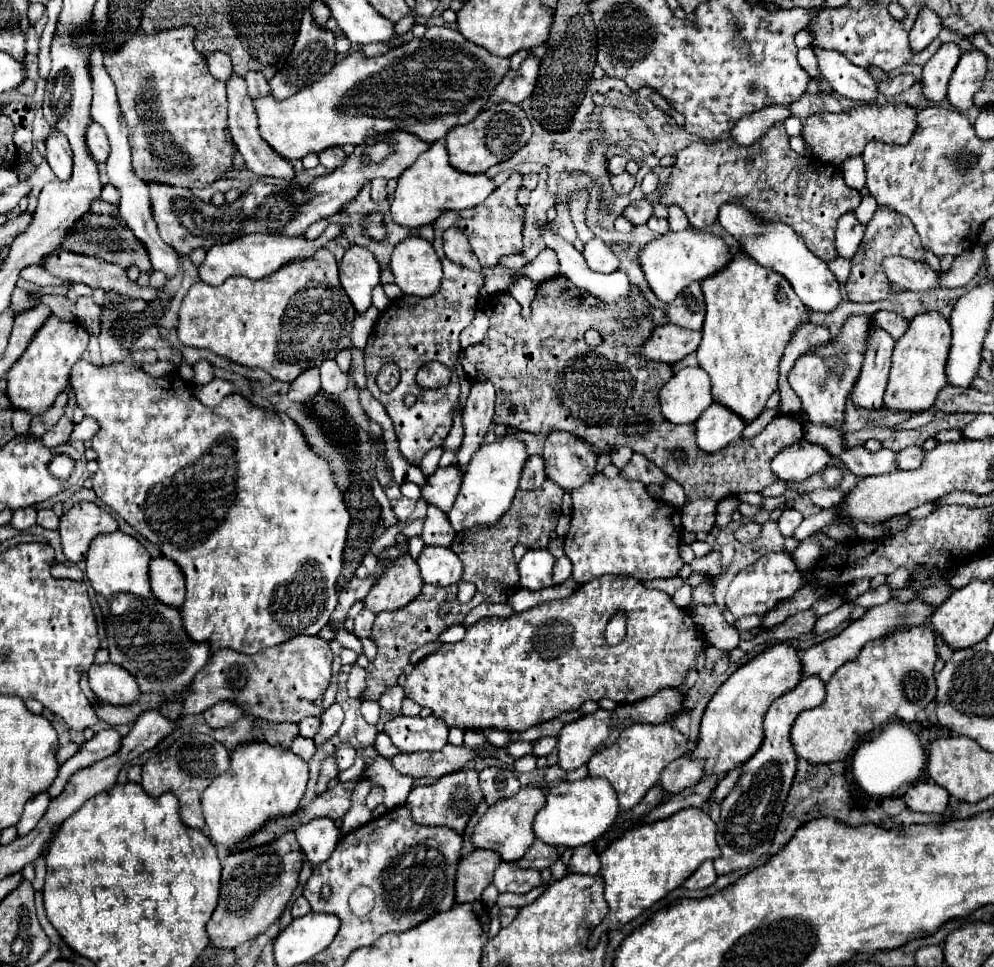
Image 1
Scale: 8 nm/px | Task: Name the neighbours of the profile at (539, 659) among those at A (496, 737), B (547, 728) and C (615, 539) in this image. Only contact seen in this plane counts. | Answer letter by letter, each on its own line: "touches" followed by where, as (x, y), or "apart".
A: touches (497, 729)
B: touches (537, 724)
C: touches (611, 575)

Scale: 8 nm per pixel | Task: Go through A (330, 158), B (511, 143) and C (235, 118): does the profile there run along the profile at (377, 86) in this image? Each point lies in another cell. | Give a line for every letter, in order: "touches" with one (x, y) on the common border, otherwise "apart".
A: touches (330, 147)
B: touches (463, 124)
C: touches (262, 137)

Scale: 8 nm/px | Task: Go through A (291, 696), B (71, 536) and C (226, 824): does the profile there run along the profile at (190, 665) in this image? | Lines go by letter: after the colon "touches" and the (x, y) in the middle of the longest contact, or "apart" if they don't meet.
A: touches (191, 682)
B: touches (95, 537)
C: apart

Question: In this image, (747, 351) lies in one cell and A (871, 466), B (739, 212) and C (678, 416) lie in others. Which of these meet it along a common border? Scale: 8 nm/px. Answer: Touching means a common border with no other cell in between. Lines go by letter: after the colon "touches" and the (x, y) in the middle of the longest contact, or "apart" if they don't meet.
A: apart
B: touches (780, 274)
C: touches (710, 381)

